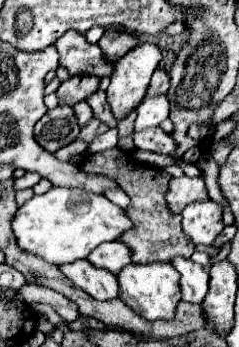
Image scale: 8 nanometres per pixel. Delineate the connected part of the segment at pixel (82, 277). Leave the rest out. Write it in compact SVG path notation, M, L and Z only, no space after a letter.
M75 260L71 264L59 266L59 270L69 278L75 286L85 290L95 300L111 300L119 294L117 276L93 266L89 260Z

